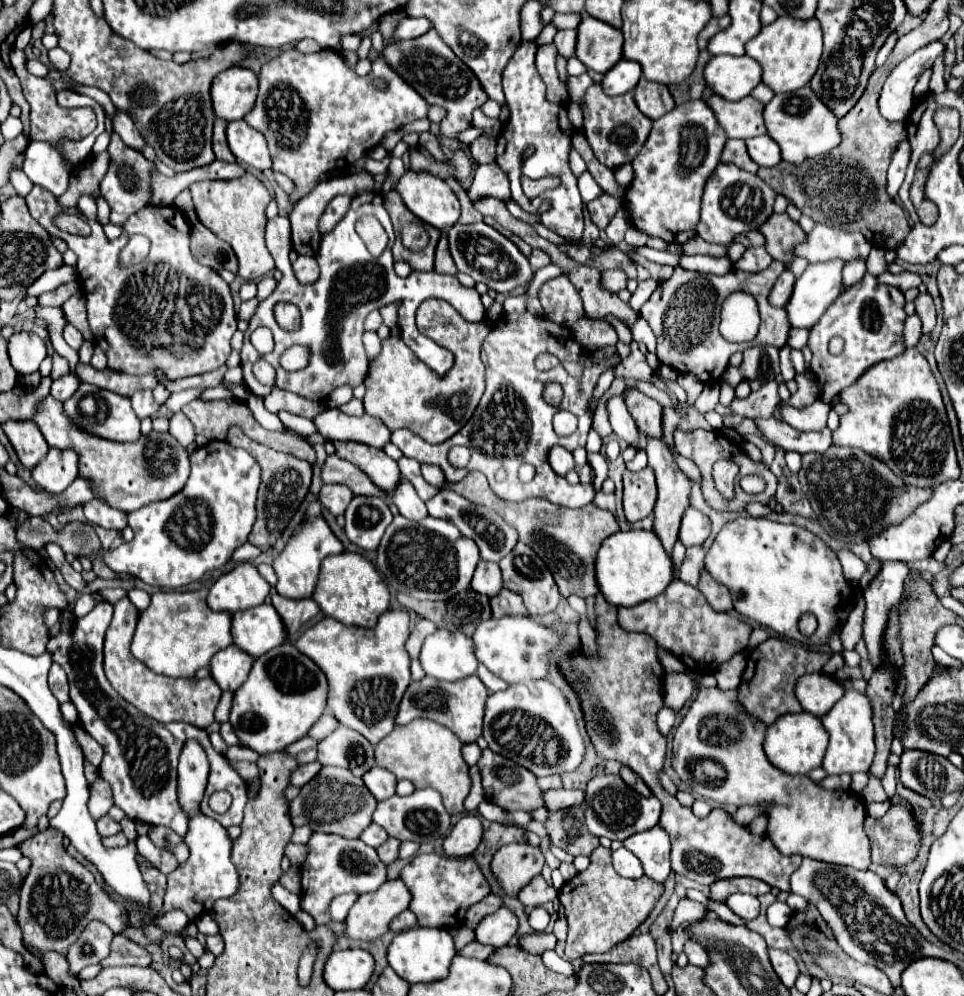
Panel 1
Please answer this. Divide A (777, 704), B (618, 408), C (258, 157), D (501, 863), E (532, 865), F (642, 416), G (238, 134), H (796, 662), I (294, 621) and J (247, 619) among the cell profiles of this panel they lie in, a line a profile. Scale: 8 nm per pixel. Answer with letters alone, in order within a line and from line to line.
A H
B
C G
D E
F
I
J

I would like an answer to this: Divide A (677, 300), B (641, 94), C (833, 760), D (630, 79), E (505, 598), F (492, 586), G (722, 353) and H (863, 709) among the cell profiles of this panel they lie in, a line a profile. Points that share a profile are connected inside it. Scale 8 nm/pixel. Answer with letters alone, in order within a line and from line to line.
A G
B
C H
D
E
F

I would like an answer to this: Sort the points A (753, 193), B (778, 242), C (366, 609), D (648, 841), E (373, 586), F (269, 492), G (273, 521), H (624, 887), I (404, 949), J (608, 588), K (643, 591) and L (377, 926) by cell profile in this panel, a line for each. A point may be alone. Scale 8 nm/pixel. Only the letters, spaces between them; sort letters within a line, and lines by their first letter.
A
B
C E
D
F G
H
I
J K
L

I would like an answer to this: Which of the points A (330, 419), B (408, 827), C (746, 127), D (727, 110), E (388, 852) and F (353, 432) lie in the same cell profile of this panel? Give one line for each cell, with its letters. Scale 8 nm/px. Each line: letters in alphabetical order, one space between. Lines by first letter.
A F
B
C D
E

